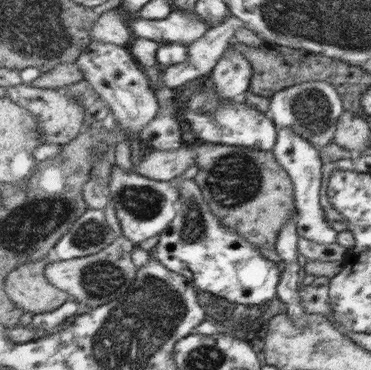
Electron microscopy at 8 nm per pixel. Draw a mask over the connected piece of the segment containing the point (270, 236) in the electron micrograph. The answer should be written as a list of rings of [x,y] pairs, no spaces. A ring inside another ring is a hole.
[[[196,145],[196,165],[198,174],[193,181],[201,189],[203,199],[208,208],[222,226],[236,231],[257,247],[257,251],[269,260],[281,261],[275,249],[277,238],[282,227],[292,219],[295,209],[295,195],[292,179],[289,174],[276,162],[273,151],[260,151],[248,147],[230,145]]]

